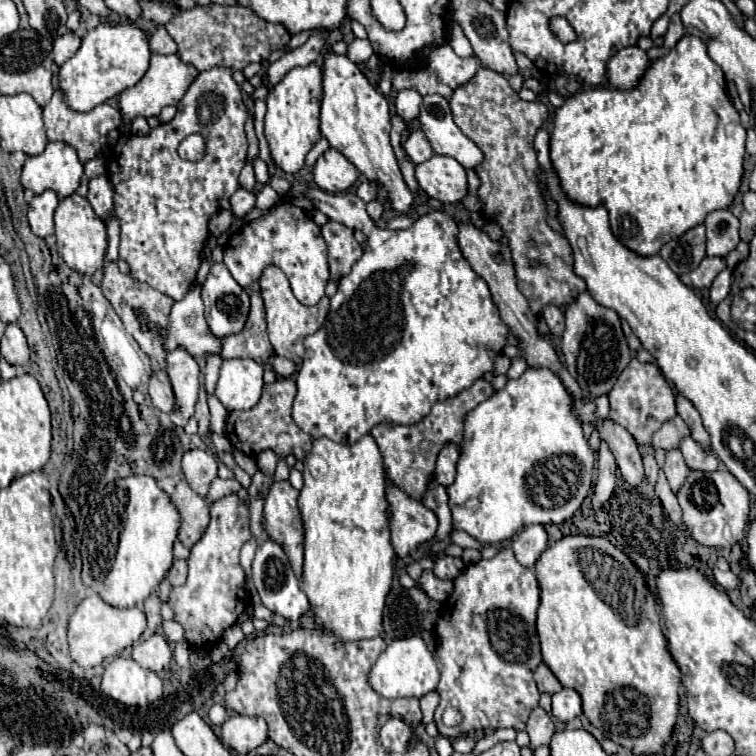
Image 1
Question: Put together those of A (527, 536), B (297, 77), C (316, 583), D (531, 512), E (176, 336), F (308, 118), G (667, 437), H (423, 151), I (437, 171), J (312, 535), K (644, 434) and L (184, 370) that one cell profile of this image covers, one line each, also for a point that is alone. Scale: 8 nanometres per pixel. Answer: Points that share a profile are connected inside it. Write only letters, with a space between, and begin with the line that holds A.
A
B F
C J
D
E
G
H
I
K
L

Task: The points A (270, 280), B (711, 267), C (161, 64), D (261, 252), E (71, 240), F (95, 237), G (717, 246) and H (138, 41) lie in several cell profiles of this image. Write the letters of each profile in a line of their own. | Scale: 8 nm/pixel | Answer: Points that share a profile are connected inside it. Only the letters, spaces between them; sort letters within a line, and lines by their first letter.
A
B
C
D
E F
G
H

